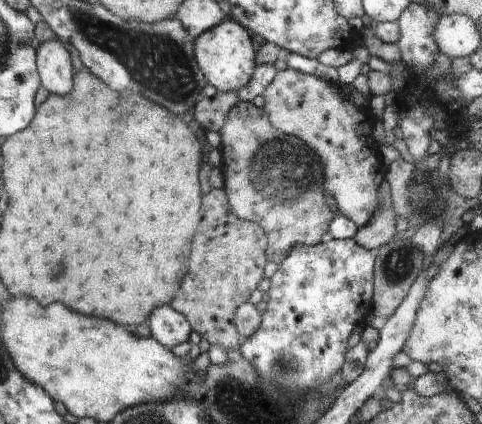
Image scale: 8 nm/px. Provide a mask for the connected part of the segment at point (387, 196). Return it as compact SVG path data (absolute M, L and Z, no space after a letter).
M384 181L378 190L379 206L374 212L370 224L358 229L353 238L360 246L368 250L378 249L398 236L396 231L396 211L391 199L391 188Z

